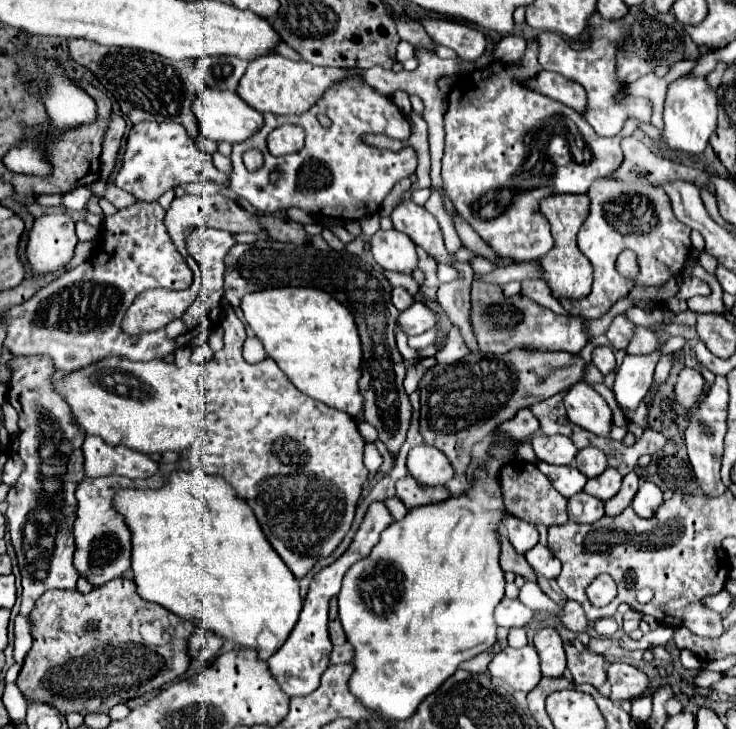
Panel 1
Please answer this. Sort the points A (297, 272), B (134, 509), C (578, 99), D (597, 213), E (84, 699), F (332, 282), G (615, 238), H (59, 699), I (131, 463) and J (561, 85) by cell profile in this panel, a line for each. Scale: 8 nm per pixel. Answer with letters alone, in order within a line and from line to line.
A F
B
C J
D G
E H
I

